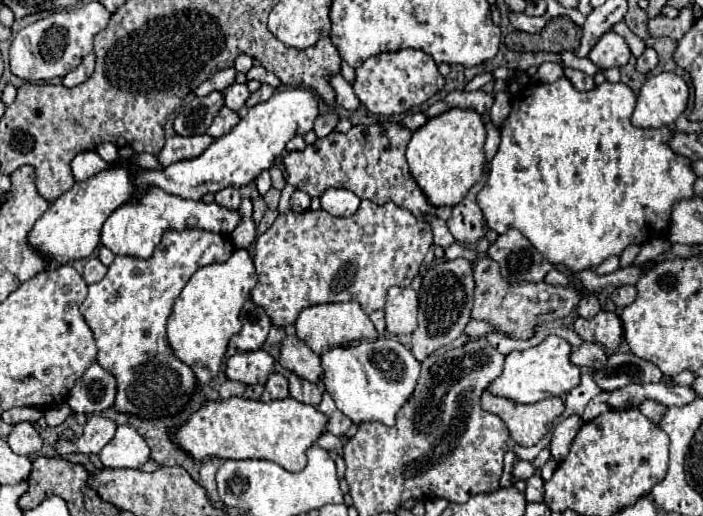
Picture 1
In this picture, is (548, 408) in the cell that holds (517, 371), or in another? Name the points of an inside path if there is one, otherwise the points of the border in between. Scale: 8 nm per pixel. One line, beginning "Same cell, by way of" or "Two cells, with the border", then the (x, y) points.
Two cells, with the border (487, 390), (492, 395), (505, 397), (514, 401), (514, 403), (521, 404), (537, 403), (542, 401), (542, 399), (553, 396), (564, 397)

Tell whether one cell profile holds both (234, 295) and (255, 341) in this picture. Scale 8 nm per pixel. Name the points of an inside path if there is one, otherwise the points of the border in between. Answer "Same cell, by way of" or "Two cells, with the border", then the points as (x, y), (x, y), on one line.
Two cells, with the border (230, 345), (231, 338), (242, 328), (242, 322), (239, 318), (240, 311), (244, 303), (251, 298)

